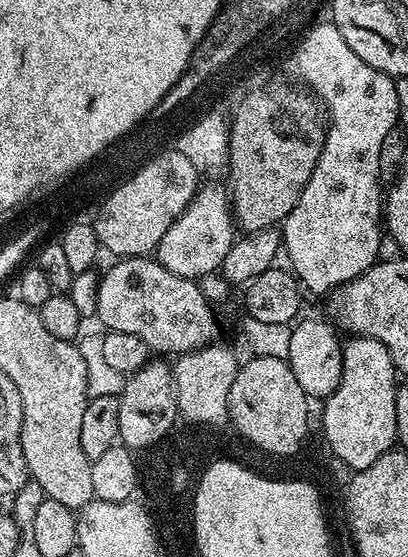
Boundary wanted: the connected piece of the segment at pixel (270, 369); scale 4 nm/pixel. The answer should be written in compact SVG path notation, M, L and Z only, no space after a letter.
M261 354L249 357L249 362L239 367L232 384L232 414L240 430L252 441L276 451L290 451L297 442L305 441L310 429L308 405L310 399L302 392L302 384L294 377L287 361Z

